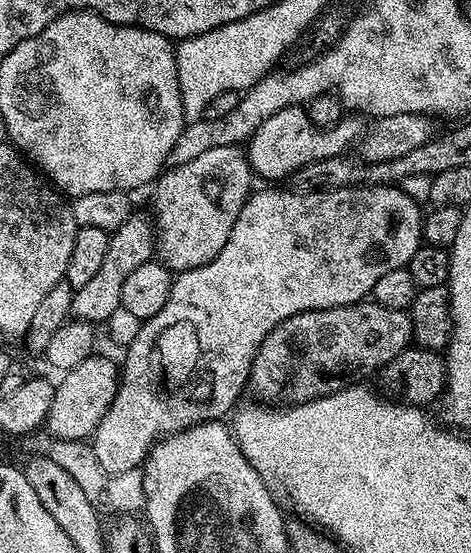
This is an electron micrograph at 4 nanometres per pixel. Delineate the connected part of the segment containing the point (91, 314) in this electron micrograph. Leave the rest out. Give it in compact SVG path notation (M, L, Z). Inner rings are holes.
M133 213L123 222L123 225L112 231L109 237L107 258L103 261L103 269L95 273L92 281L87 285L76 288L71 301L71 315L74 319L82 319L85 323L94 325L108 324L111 313L121 307L123 297L123 285L127 276L139 265L150 262L155 255L155 224L148 214L138 215Z

